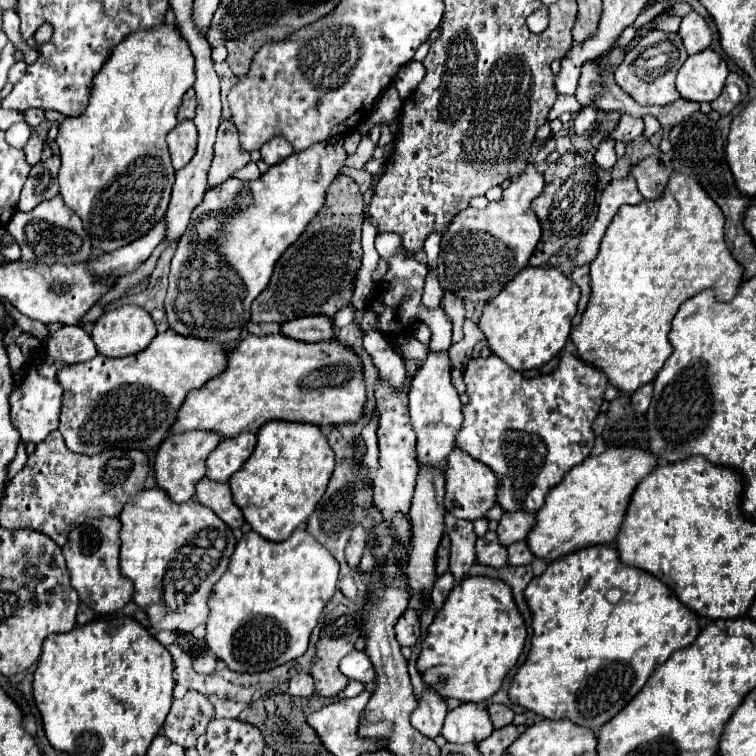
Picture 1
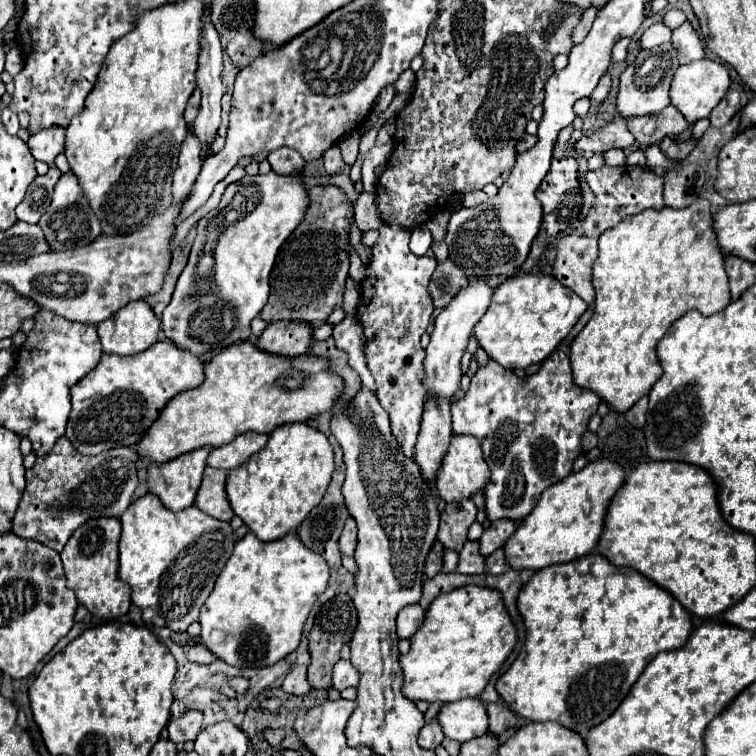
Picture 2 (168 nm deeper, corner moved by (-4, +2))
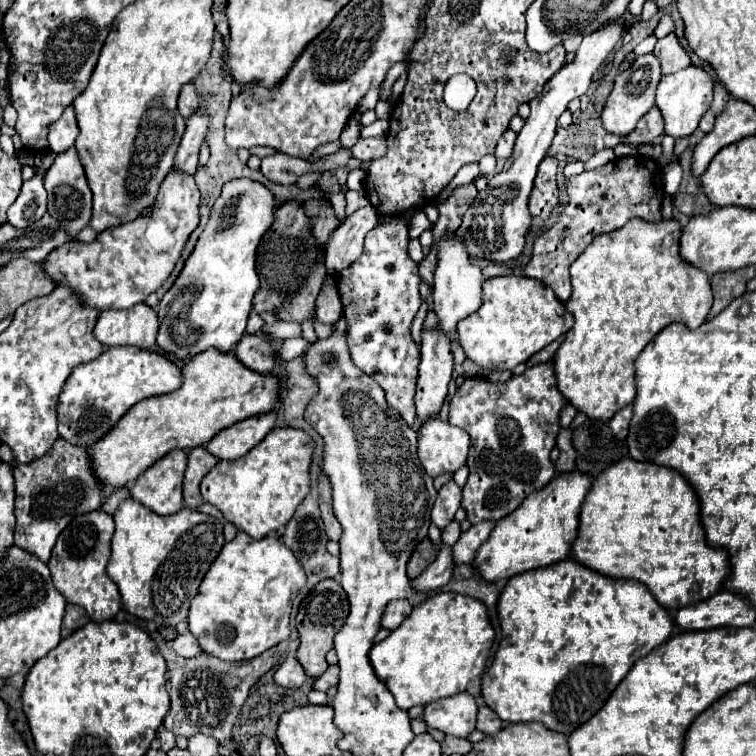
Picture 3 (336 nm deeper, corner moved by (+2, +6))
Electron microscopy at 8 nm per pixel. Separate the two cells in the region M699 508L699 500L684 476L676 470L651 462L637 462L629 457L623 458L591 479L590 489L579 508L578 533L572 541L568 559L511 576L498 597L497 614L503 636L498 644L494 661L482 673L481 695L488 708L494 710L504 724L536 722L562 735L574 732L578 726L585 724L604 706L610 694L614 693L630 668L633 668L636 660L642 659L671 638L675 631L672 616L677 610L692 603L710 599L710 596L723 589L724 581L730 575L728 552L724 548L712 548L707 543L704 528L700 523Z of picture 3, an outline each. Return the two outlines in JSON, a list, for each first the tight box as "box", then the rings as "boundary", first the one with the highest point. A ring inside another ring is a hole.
[{"box":[570,457,730,616],"boundary":[[[629,457],[623,458],[623,460],[597,473],[591,479],[590,489],[582,501],[582,506],[579,508],[578,533],[575,536],[575,540],[572,541],[570,557],[584,565],[585,568],[590,568],[590,571],[603,574],[603,576],[609,576],[611,579],[635,580],[644,584],[646,588],[650,589],[658,604],[661,604],[673,616],[680,608],[684,608],[692,603],[699,603],[701,600],[710,599],[710,596],[716,594],[716,592],[720,592],[723,589],[724,581],[730,575],[728,552],[724,548],[712,548],[707,543],[704,528],[702,528],[702,523],[700,523],[699,508],[699,500],[692,486],[676,470],[671,470],[670,468],[665,468],[665,466],[659,466],[651,462],[637,462]]]},{"box":[481,556,675,735],"boundary":[[[570,556],[550,566],[515,574],[507,581],[497,602],[503,636],[494,661],[481,676],[482,698],[504,724],[536,722],[569,735],[604,706],[636,660],[666,642],[675,631],[673,617],[644,584],[603,576]]]}]

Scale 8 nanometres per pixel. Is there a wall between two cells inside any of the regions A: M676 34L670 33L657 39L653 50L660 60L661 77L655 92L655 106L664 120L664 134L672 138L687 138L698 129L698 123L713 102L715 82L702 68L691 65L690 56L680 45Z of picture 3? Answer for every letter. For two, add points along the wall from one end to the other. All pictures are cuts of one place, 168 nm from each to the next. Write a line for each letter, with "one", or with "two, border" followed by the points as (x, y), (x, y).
A: two, border (690, 65), (676, 71), (663, 75)

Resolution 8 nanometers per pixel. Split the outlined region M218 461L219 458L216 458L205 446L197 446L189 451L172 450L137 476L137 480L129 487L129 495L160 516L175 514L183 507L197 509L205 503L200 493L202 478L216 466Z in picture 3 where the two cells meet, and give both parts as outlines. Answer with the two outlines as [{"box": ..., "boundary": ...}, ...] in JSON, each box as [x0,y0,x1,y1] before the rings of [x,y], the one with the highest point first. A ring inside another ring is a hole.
[{"box":[183,446,219,509],"boundary":[[[205,446],[190,449],[187,457],[183,478],[183,504],[185,507],[197,509],[205,503],[200,493],[202,478],[216,466],[219,458],[216,458]]]},{"box":[130,449,188,516],"boundary":[[[182,449],[172,450],[154,462],[154,464],[151,464],[130,485],[130,497],[160,516],[169,516],[169,514],[179,512],[185,507],[183,504],[183,478],[188,461],[188,452],[188,450]]]}]

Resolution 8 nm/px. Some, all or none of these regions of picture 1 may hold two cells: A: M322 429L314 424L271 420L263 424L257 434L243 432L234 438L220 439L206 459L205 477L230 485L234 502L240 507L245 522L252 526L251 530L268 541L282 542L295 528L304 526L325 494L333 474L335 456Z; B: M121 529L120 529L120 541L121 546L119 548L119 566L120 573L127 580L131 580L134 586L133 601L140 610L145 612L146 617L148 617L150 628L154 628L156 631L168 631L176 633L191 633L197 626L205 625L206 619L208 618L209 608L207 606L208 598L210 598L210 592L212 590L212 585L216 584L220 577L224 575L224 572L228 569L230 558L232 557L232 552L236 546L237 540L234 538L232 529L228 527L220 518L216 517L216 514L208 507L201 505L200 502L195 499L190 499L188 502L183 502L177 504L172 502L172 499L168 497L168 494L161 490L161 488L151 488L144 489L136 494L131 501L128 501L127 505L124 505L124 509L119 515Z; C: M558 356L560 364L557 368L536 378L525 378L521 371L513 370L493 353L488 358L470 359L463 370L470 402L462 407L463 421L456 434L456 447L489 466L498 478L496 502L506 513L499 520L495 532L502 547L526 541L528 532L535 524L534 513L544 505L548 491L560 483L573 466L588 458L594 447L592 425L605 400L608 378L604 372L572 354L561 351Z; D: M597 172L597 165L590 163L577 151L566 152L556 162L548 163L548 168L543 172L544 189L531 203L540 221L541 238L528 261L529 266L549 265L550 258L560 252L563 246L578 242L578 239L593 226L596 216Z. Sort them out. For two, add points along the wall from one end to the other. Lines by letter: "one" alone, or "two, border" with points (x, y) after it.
A: two, border (257, 434), (253, 450), (227, 481)
B: one
C: two, border (535, 512), (519, 510), (506, 513)
D: one

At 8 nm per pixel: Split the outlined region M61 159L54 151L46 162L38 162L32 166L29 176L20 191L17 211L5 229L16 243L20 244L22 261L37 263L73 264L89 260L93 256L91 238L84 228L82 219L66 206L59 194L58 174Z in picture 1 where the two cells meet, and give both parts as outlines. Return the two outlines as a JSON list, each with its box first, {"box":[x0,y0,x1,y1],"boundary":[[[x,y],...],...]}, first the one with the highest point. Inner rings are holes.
[{"box":[17,151,61,213],"boundary":[[[54,151],[46,162],[38,162],[32,166],[29,176],[20,191],[17,211],[28,213],[45,200],[50,200],[59,194],[58,174],[61,159]]]},{"box":[5,194,93,264],"boundary":[[[58,194],[45,200],[28,213],[16,211],[5,227],[6,231],[20,244],[22,261],[37,263],[73,264],[89,260],[93,256],[91,238],[84,228],[82,219],[66,206],[62,196]]]}]

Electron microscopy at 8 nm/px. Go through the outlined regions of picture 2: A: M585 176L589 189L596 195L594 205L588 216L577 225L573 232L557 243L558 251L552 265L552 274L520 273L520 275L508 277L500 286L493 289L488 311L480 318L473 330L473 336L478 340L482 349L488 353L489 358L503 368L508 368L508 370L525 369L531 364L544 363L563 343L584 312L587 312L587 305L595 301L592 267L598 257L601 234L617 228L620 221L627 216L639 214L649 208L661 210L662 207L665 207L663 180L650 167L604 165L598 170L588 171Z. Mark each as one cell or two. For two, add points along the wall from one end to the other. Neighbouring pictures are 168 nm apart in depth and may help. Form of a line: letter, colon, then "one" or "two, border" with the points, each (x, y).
A: two, border (551, 275), (554, 275), (567, 285), (587, 304)

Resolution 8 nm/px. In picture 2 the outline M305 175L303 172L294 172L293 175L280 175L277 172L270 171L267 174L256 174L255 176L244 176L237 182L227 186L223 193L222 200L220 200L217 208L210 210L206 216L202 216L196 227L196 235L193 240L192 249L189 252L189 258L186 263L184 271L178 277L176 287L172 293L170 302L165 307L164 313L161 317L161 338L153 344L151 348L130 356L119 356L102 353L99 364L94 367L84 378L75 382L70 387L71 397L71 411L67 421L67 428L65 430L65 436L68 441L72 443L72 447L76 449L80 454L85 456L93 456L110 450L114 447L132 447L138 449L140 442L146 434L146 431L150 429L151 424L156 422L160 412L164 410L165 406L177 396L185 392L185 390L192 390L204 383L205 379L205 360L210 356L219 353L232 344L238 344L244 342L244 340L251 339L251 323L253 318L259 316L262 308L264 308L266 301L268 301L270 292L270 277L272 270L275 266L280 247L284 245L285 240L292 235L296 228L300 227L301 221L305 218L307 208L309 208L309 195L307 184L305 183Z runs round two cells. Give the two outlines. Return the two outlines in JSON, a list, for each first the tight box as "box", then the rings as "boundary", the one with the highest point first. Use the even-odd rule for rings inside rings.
[{"box":[161,171,309,358],"boundary":[[[270,171],[267,174],[256,174],[255,176],[244,176],[237,182],[227,186],[223,193],[222,200],[220,200],[217,208],[210,210],[206,216],[202,216],[196,227],[196,235],[193,240],[192,249],[189,252],[189,258],[186,263],[184,271],[178,277],[176,287],[172,293],[170,302],[165,307],[164,313],[161,317],[161,336],[169,338],[171,342],[176,343],[177,347],[188,349],[194,352],[198,357],[209,358],[210,356],[219,353],[232,344],[244,342],[244,340],[251,339],[251,323],[253,318],[259,316],[262,308],[264,308],[266,301],[268,301],[270,292],[270,277],[275,266],[280,247],[284,245],[285,240],[292,235],[296,228],[300,227],[301,221],[305,218],[307,208],[309,208],[309,195],[307,184],[305,183],[305,175],[303,172],[294,172],[293,175],[280,175],[277,172]]]},{"box":[65,337,205,456],"boundary":[[[161,337],[151,348],[130,356],[102,353],[99,364],[70,387],[71,411],[65,436],[80,454],[93,456],[114,447],[138,449],[160,412],[177,396],[204,383],[205,360]]]}]

